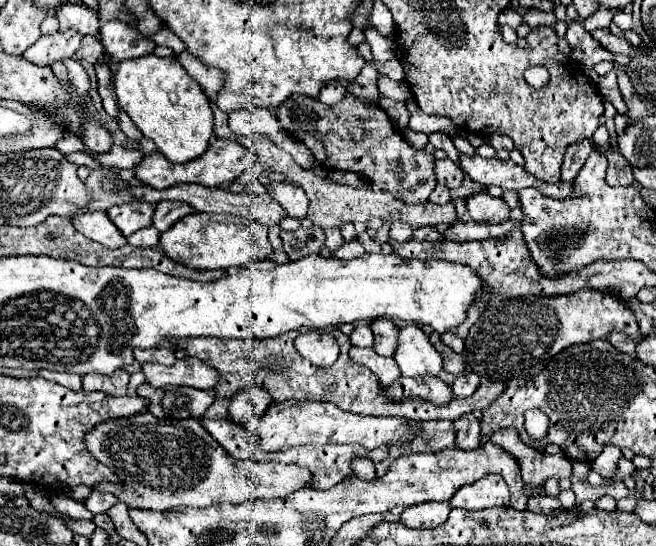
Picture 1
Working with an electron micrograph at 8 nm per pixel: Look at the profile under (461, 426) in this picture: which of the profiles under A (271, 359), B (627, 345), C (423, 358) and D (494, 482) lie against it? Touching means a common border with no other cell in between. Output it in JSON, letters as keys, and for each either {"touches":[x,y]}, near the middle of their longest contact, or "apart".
{"A":{"touches":[462,415]},"B":"apart","C":"apart","D":"apart"}

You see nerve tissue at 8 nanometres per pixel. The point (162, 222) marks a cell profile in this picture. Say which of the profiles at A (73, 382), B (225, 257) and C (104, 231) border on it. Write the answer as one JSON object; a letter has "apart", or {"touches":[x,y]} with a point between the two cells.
{"A":"apart","B":{"touches":[177,221]},"C":"apart"}

